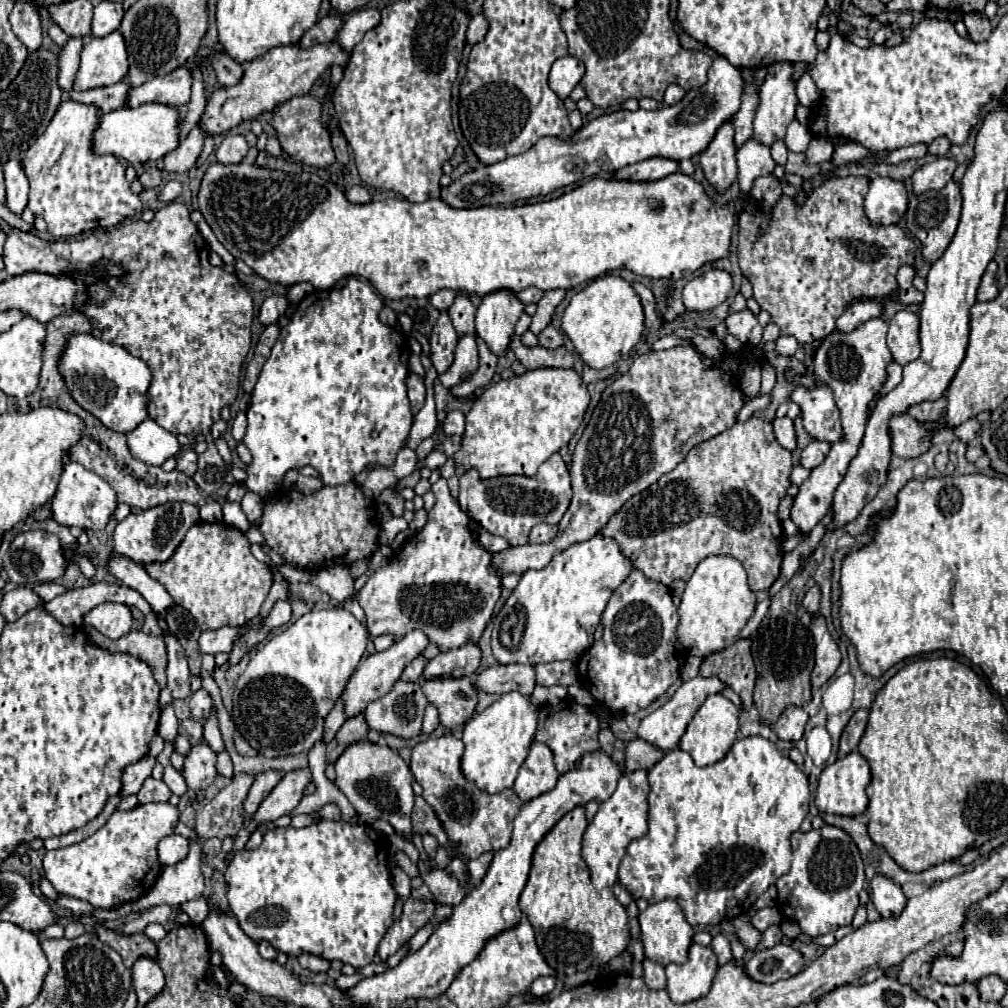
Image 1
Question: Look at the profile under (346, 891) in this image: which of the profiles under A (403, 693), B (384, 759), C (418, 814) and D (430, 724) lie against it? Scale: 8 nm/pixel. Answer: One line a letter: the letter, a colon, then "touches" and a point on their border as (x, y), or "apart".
A: apart
B: touches (363, 823)
C: apart
D: apart

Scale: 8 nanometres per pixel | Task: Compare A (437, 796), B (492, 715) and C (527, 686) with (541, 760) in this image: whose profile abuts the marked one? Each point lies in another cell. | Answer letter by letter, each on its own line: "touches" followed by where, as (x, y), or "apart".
A: touches (517, 795)
B: touches (522, 764)
C: apart

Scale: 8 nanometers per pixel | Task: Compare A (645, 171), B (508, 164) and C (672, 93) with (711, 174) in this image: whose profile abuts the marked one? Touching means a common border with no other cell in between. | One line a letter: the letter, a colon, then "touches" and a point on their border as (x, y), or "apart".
A: apart
B: touches (714, 134)
C: apart

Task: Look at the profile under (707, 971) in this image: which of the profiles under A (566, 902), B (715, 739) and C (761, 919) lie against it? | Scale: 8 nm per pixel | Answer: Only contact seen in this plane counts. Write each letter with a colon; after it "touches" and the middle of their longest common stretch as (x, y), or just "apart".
A: apart
B: apart
C: apart

